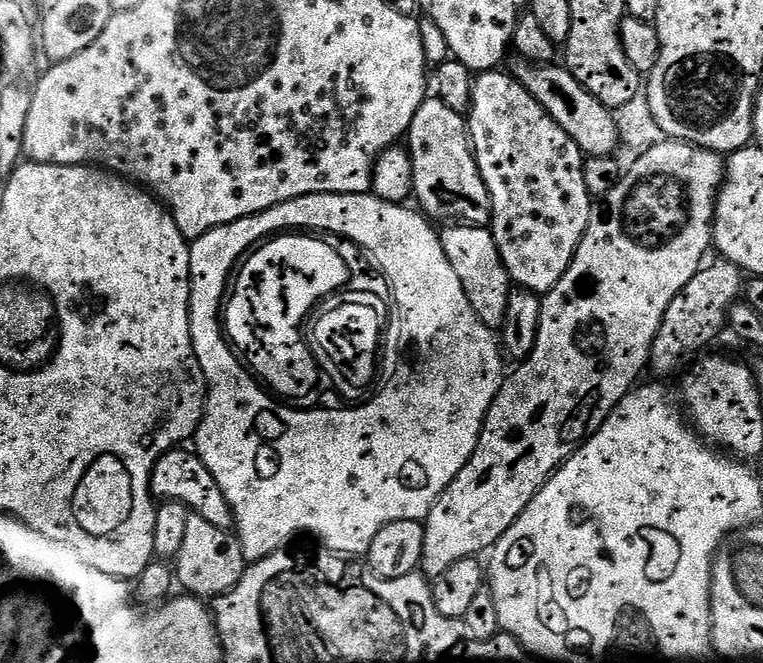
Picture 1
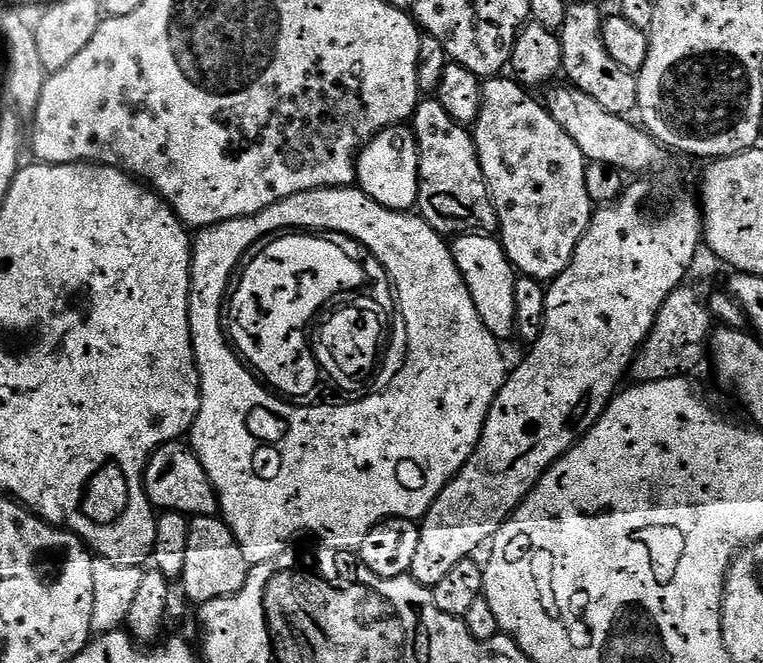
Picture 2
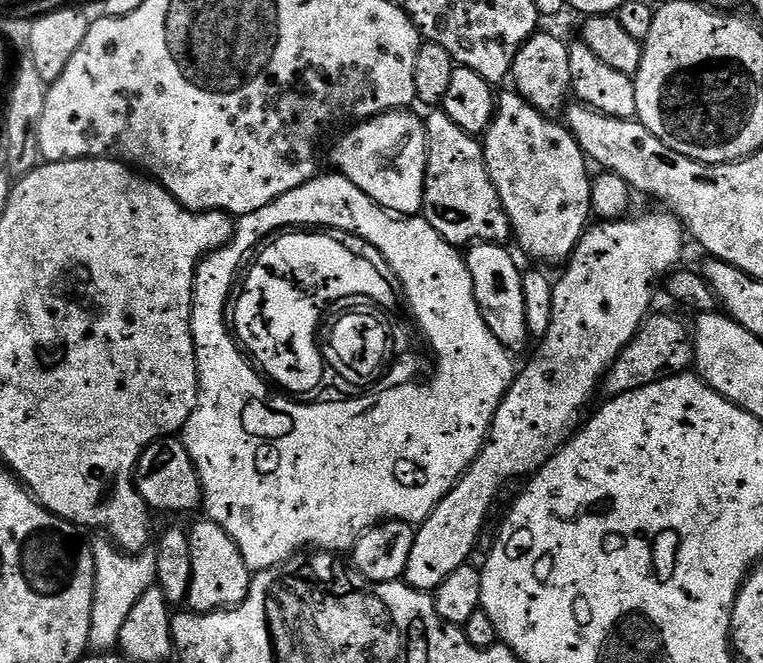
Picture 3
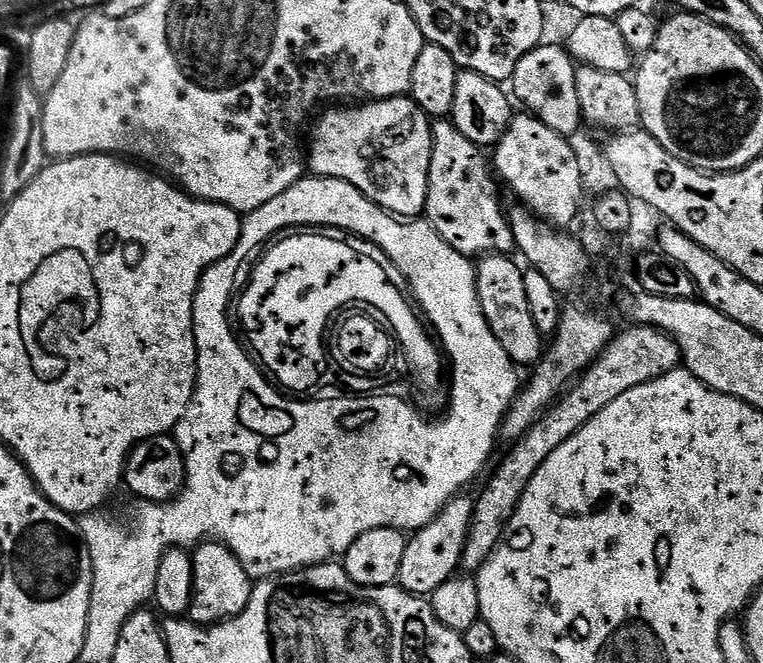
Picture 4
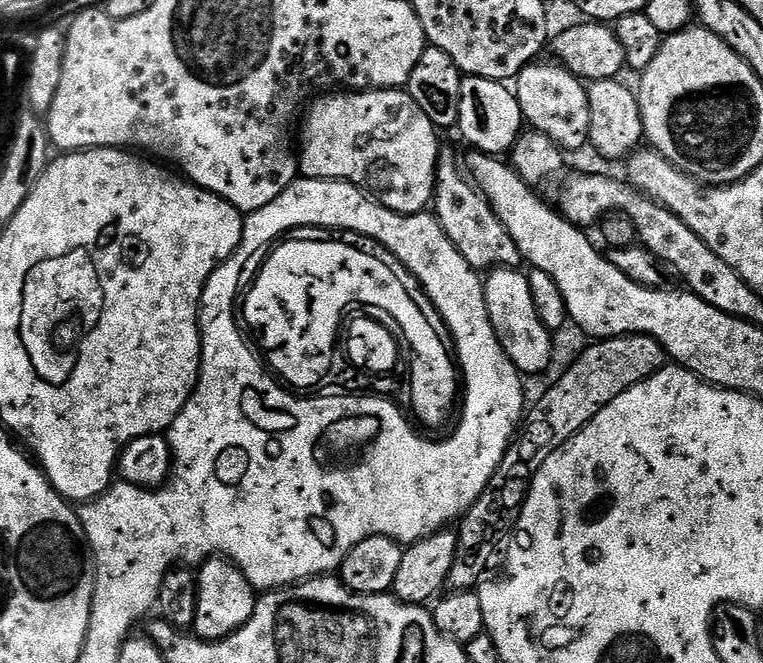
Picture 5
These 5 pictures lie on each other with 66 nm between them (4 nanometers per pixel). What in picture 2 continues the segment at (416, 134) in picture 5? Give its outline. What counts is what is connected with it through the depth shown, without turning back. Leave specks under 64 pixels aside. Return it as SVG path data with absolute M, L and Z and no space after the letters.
M408 126L387 128L369 144L365 144L356 157L356 184L374 202L395 212L412 212L417 207L420 185L420 148L416 145L416 133Z

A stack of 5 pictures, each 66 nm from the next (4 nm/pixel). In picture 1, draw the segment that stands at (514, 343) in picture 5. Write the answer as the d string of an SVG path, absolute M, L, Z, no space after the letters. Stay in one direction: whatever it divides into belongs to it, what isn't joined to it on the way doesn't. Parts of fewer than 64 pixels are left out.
M461 223L445 228L448 229L440 232L442 250L446 250L446 258L450 258L450 266L454 266L454 274L458 274L458 282L462 282L466 298L470 298L474 306L474 314L478 314L487 328L503 329L508 296L514 285L508 279L508 271L498 254L498 246L491 231L484 226Z

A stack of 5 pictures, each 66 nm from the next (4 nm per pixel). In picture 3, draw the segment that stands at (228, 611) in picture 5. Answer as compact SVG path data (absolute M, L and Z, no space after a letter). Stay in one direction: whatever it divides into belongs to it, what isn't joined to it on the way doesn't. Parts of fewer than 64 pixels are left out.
M201 520L201 524L194 525L188 532L193 574L186 604L191 611L203 614L227 610L242 603L248 596L254 573L246 566L234 538L230 538L230 534L226 534L226 530L213 520Z

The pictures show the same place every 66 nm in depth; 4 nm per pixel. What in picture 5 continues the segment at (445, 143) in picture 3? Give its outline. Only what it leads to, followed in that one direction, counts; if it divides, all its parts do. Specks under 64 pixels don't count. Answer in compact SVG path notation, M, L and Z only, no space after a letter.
M441 159L436 165L436 191L434 193L434 215L442 226L448 243L452 244L473 270L495 270L498 268L519 269L522 257L510 230L494 214L484 196L473 187L460 168L452 160Z

